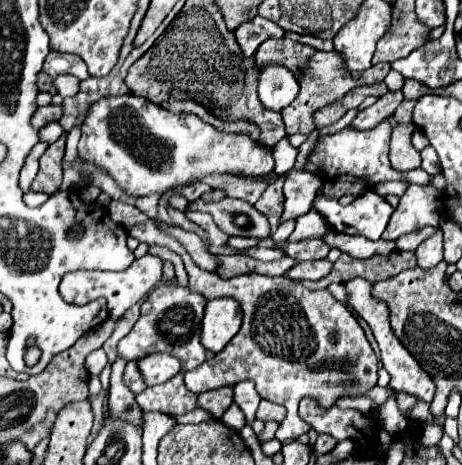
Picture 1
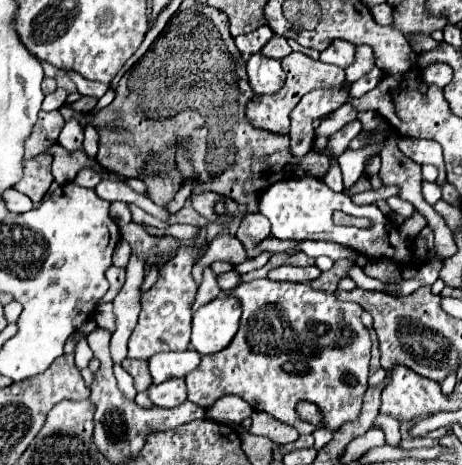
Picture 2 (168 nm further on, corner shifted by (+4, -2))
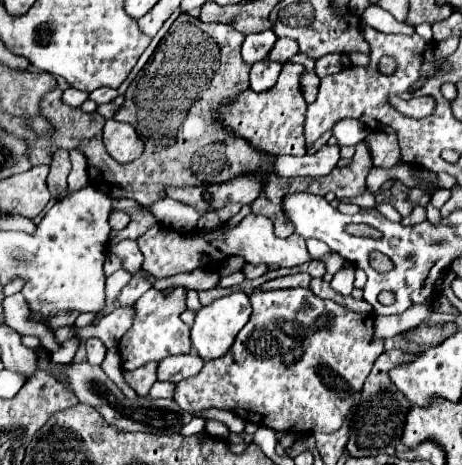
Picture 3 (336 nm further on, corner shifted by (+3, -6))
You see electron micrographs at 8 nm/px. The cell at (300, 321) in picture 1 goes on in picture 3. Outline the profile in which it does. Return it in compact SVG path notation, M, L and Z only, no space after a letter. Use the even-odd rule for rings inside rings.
M291 288L291 290L271 290L271 292L261 292L261 290L255 290L251 294L251 306L253 306L253 314L249 318L249 322L243 326L243 330L239 332L235 344L231 346L231 350L223 356L223 358L217 358L217 360L209 360L205 362L203 370L189 378L189 380L181 380L175 384L175 394L173 394L173 400L187 412L191 414L199 414L201 410L207 410L207 408L219 408L219 410L229 410L237 416L241 416L245 422L253 422L257 426L265 426L265 428L271 428L271 430L279 430L279 432L299 432L299 434L315 434L315 432L335 432L339 430L339 426L343 424L345 416L349 414L351 406L353 406L353 398L355 394L361 392L363 388L363 382L365 378L369 376L375 360L383 354L383 342L381 340L375 340L373 336L373 324L375 324L375 318L371 314L359 314L359 312L351 312L343 306L339 306L337 302L333 300L321 300L317 298L309 288Z

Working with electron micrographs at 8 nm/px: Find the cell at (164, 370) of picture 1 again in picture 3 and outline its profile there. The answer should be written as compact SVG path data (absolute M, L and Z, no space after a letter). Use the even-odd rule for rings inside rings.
M185 354L185 356L167 356L159 362L159 380L167 382L179 382L185 378L191 378L201 372L205 360L199 358L197 354Z

